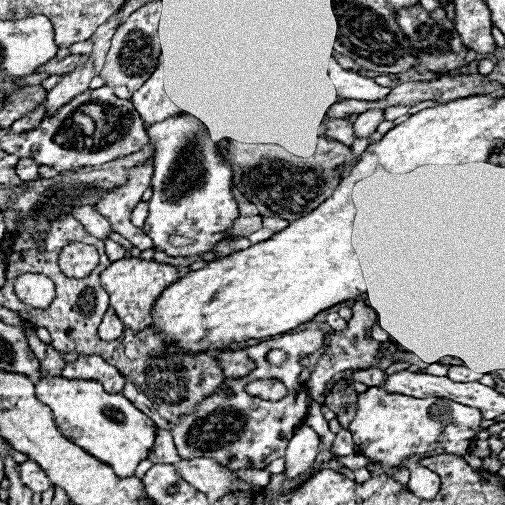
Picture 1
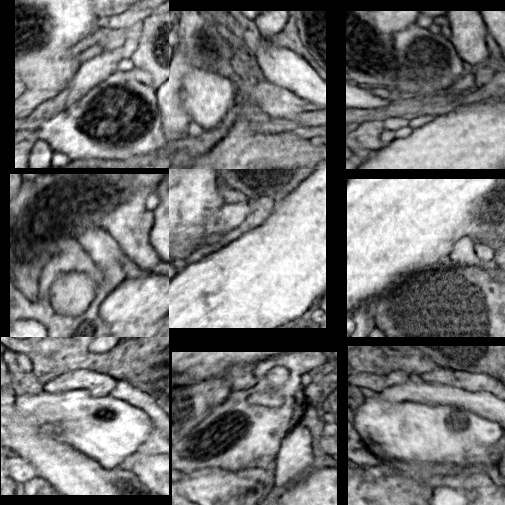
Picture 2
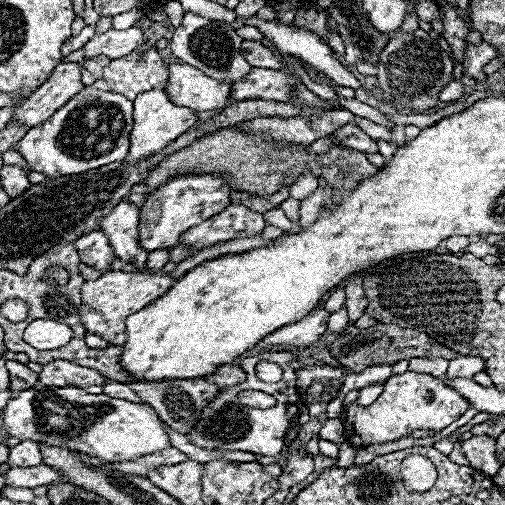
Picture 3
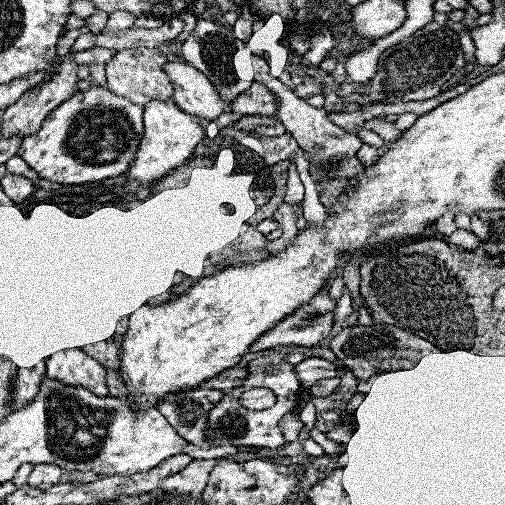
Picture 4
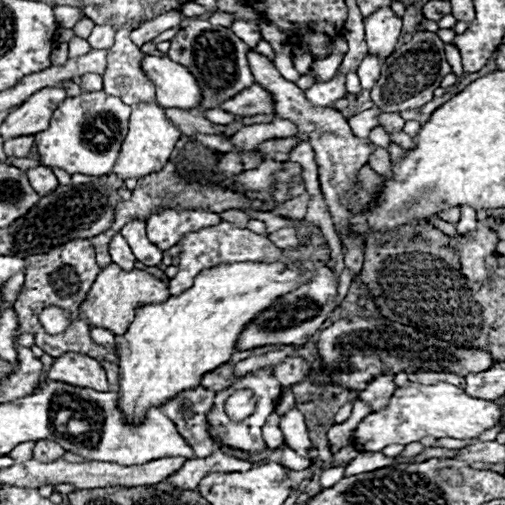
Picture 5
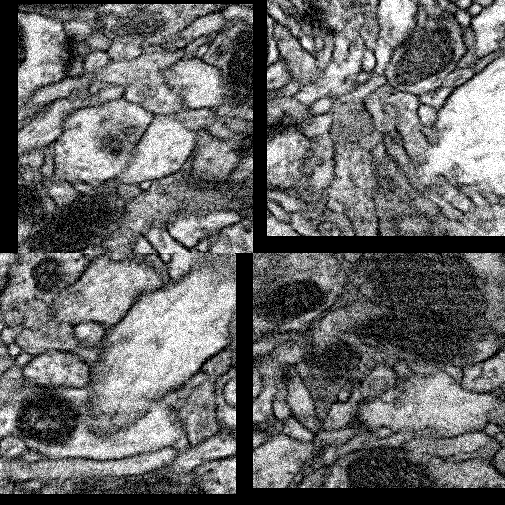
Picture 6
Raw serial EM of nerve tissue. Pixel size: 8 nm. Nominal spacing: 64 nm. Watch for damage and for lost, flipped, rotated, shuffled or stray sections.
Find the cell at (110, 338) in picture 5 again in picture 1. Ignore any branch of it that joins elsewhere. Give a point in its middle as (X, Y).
(111, 329)

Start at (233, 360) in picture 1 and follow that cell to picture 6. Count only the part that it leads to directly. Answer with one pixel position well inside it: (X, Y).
(221, 365)

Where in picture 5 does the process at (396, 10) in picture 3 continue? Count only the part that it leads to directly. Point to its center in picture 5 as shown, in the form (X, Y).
(383, 28)

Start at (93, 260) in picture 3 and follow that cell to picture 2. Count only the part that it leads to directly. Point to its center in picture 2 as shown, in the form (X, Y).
(101, 248)

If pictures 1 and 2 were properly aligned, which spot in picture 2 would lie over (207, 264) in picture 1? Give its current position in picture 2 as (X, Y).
(205, 256)

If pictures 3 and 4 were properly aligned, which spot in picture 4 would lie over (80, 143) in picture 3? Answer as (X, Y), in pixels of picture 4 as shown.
(83, 149)

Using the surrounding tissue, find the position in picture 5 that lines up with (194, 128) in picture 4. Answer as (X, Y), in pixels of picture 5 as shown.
(175, 123)

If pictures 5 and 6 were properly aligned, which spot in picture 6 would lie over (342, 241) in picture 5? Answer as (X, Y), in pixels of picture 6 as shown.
(357, 228)

